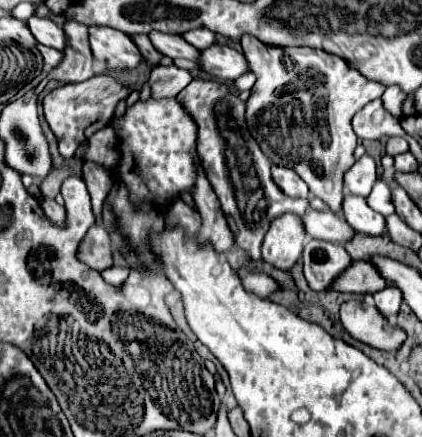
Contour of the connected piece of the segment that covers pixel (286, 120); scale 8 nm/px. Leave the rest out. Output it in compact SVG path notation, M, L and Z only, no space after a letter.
M243 36L241 46L243 46L243 56L249 64L249 70L257 76L257 82L251 90L251 96L247 100L247 110L245 110L249 132L257 140L263 154L269 156L273 164L295 170L307 182L311 194L321 198L327 204L327 208L337 214L343 202L343 192L341 192L343 174L355 162L353 152L357 146L357 136L351 128L351 118L365 104L369 104L375 98L381 98L381 94L385 92L385 86L379 82L367 80L355 68L351 68L343 58L325 54L323 50L267 46L253 36Z

